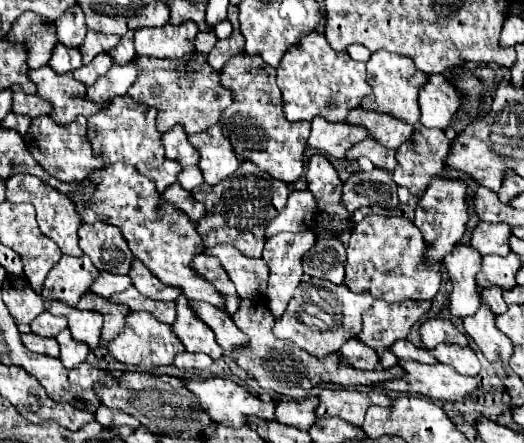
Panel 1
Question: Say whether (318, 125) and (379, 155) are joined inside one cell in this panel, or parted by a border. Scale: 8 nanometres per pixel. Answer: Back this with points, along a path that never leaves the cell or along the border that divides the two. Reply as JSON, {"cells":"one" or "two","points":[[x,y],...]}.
{"cells":"two","points":[[346,159],[346,153],[350,152],[351,148],[353,148],[355,144],[358,144],[359,142],[366,140],[370,135]]}

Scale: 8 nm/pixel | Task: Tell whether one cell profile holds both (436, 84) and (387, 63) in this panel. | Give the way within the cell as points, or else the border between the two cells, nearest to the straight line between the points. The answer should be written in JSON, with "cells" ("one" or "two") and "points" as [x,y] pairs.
{"cells":"two","points":[[419,124],[420,106],[418,103],[418,95],[419,90],[422,88],[424,81],[426,81],[426,79],[428,78],[428,75]]}

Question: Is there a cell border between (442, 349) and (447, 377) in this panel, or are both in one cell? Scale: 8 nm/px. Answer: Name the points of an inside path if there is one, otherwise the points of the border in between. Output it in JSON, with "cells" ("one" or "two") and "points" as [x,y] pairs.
{"cells":"two","points":[[438,361],[442,362],[443,364],[448,364],[449,366],[452,366],[459,374],[462,374],[463,376],[468,376],[475,379]]}

